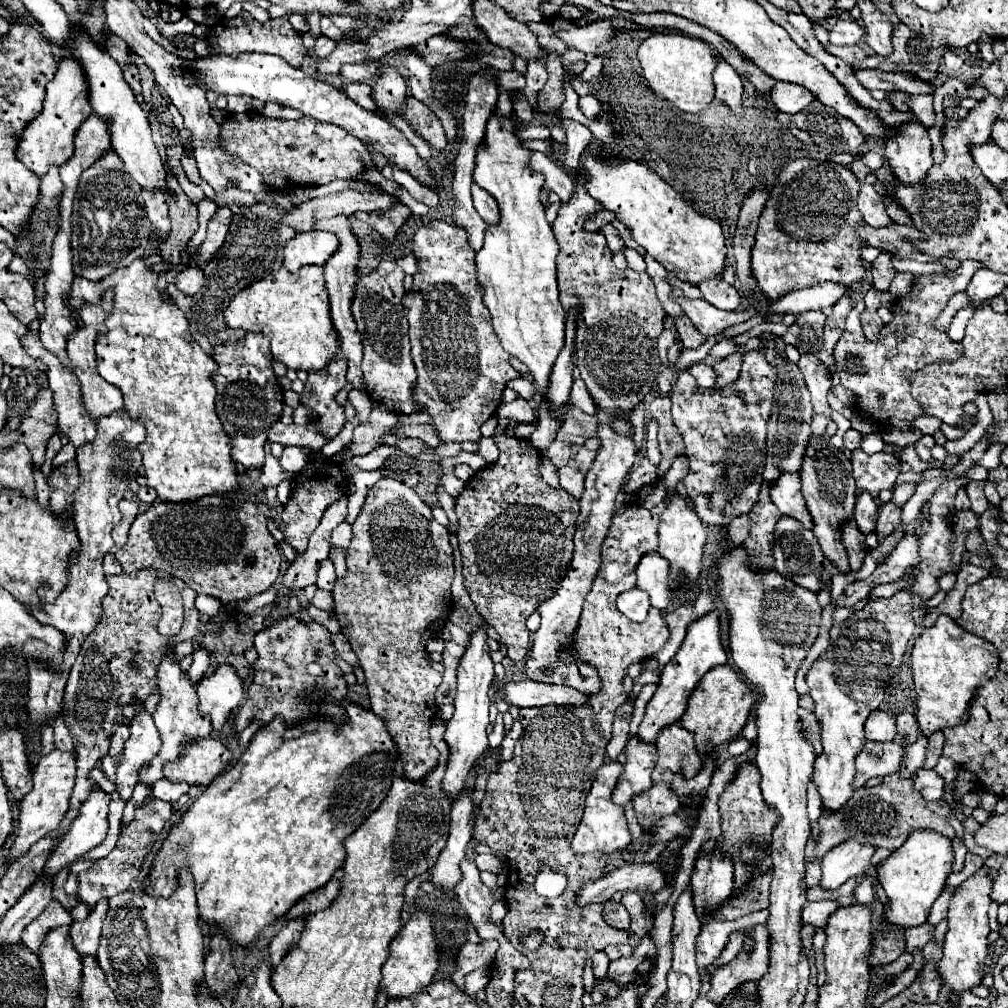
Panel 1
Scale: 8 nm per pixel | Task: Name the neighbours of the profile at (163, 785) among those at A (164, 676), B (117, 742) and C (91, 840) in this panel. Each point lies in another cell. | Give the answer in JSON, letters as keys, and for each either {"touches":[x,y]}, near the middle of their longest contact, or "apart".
{"A":{"touches":[156,781]},"B":"apart","C":"apart"}

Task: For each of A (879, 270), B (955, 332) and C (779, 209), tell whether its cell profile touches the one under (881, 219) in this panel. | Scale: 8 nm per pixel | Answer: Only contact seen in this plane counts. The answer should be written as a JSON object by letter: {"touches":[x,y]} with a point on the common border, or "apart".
{"A":"apart","B":"apart","C":{"touches":[857,203]}}

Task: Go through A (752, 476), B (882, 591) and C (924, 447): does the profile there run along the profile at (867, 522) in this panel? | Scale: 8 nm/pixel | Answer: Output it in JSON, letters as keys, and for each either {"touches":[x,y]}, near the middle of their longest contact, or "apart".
{"A":"apart","B":"apart","C":"apart"}

